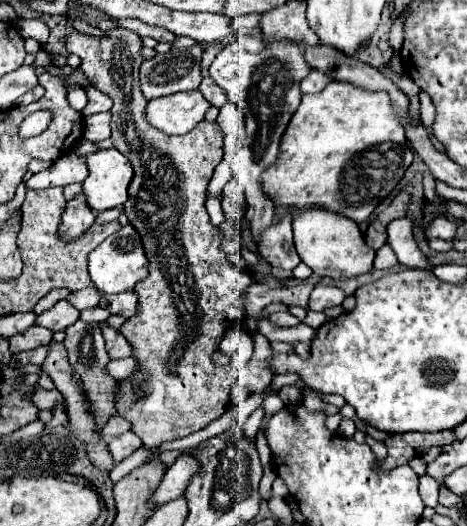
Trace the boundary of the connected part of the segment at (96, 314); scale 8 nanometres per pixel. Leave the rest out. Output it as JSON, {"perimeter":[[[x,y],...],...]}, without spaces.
{"perimeter":[[[93,308],[93,310],[83,310],[83,320],[85,322],[101,322],[101,320],[107,320],[109,318],[109,312],[101,310],[101,308]]]}

